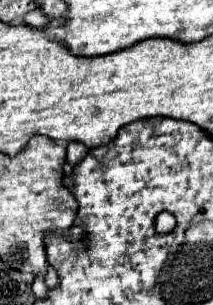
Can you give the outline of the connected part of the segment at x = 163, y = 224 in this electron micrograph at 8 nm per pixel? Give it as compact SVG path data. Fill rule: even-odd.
M162 212L162 214L156 218L156 230L158 230L160 234L168 234L172 228L174 228L174 216L170 216L168 212Z

